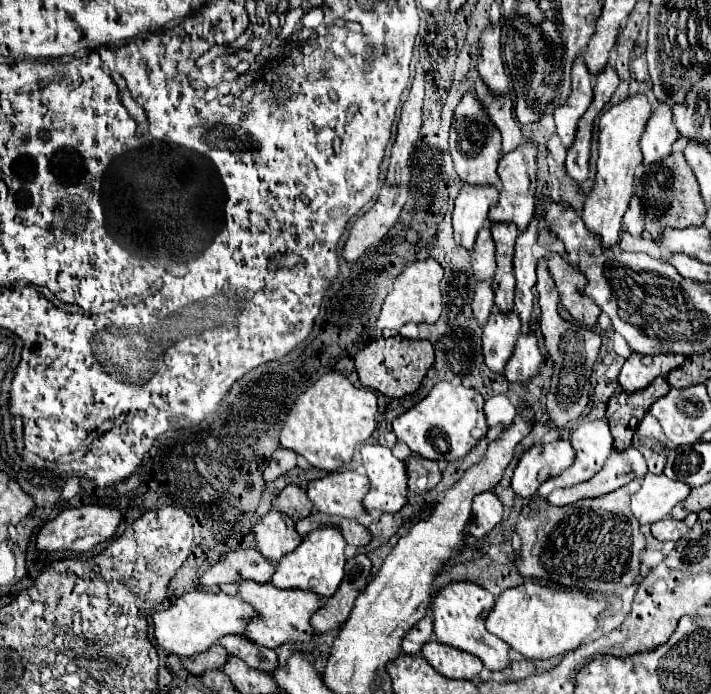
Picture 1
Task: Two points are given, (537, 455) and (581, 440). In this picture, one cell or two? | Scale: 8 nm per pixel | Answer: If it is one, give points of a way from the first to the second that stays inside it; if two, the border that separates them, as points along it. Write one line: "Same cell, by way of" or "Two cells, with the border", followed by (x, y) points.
Two cells, with the border (537, 495), (542, 484), (559, 476), (562, 472), (566, 471), (566, 468), (570, 468), (574, 464), (575, 450), (572, 448), (571, 442), (567, 437)

